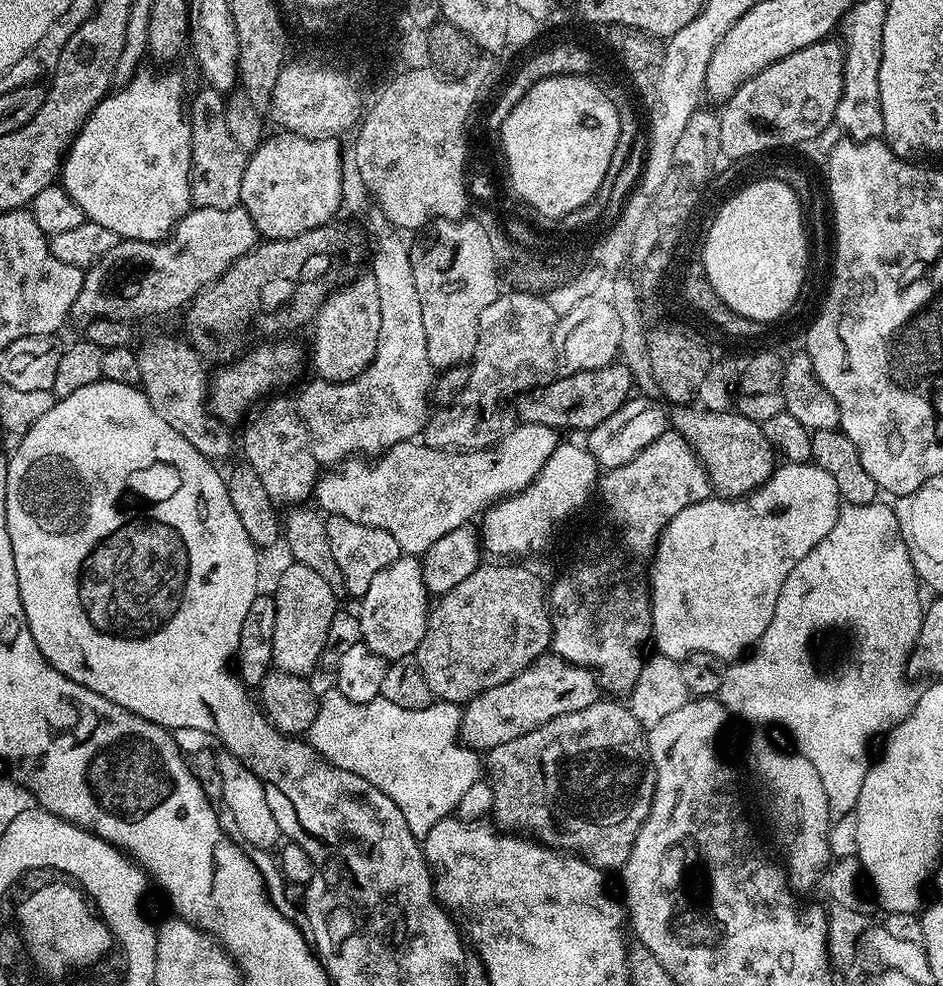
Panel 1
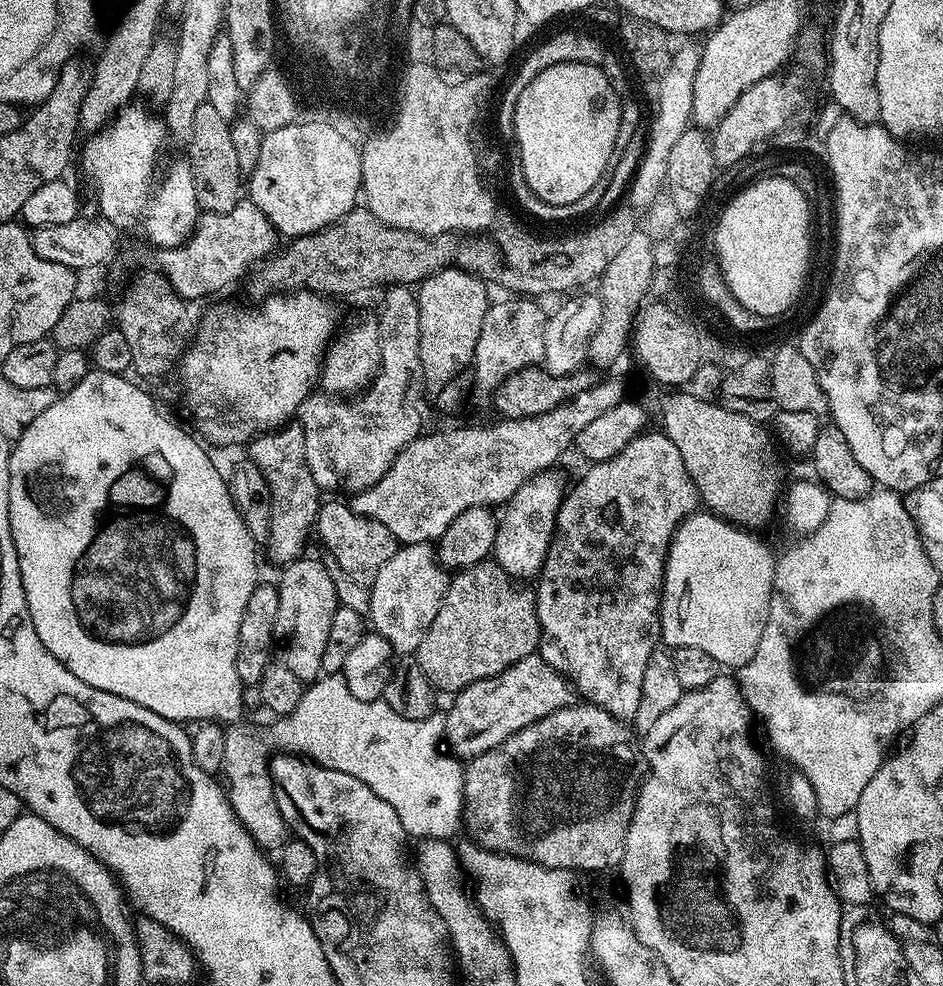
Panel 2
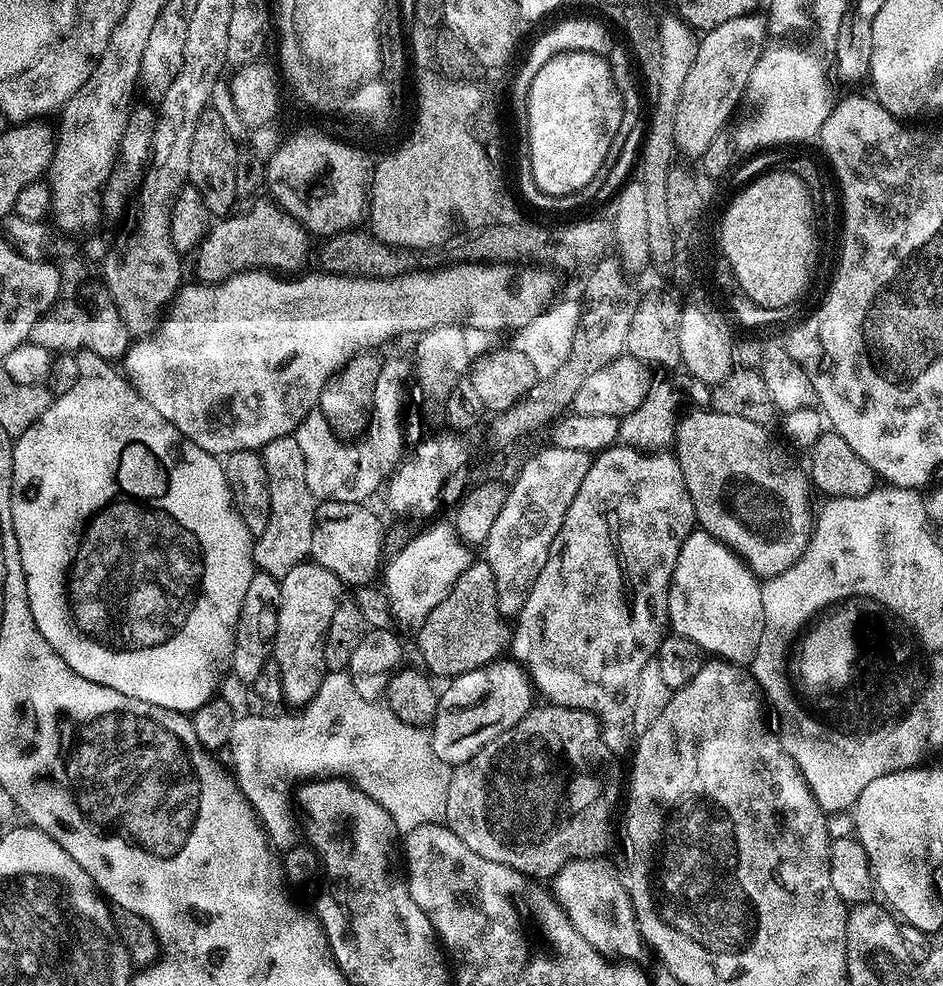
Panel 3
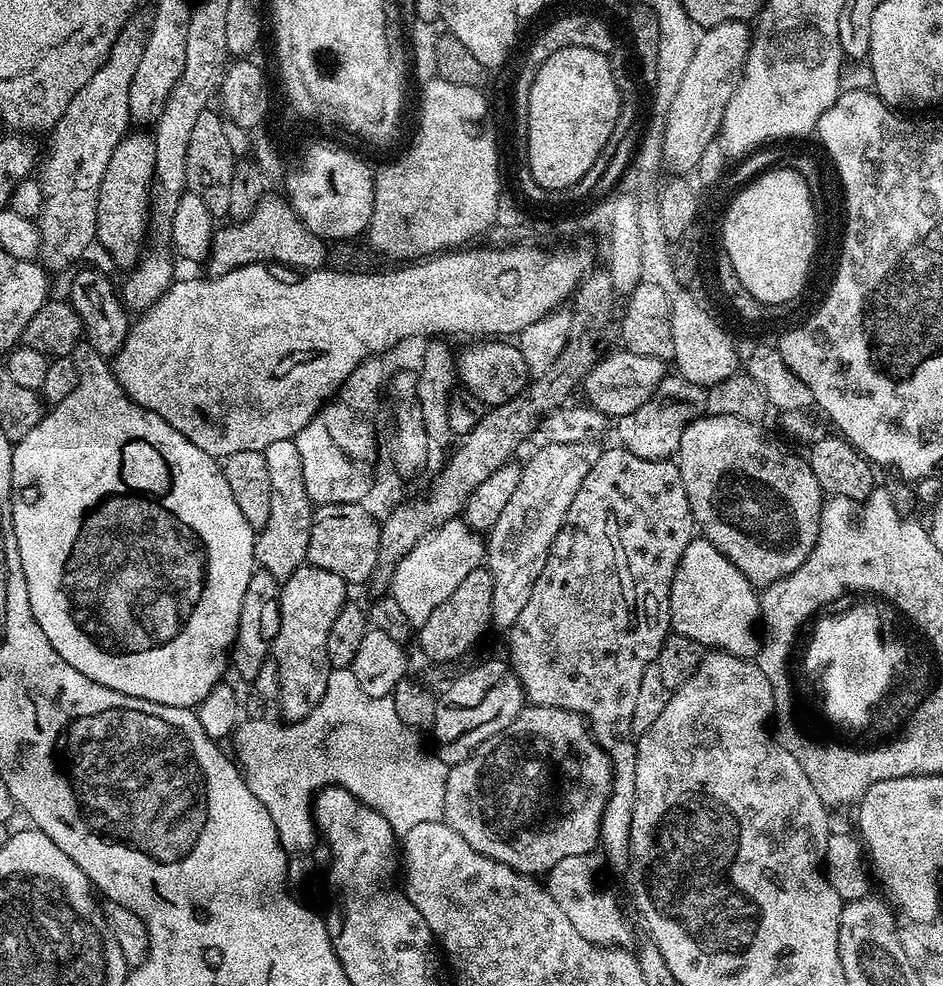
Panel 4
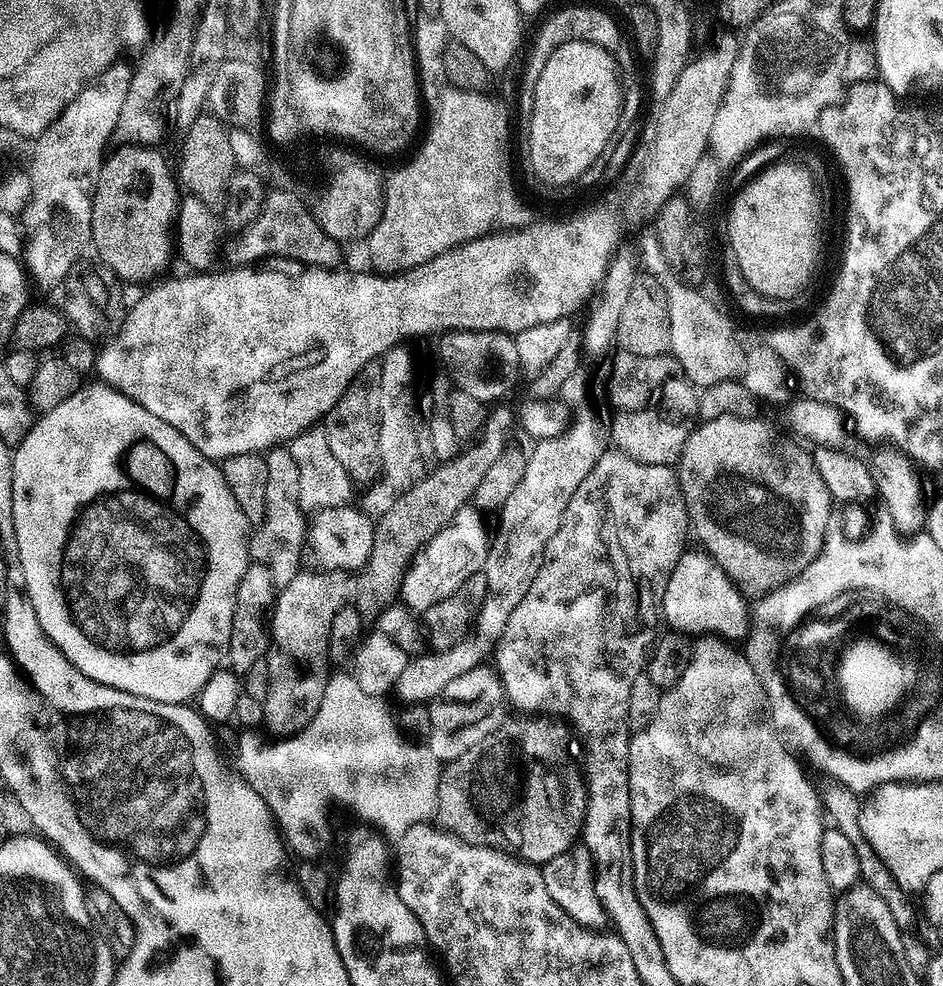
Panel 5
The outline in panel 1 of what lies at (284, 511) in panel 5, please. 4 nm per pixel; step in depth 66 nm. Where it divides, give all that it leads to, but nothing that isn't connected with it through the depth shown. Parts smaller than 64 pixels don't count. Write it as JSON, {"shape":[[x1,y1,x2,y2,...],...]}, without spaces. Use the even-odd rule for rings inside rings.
{"shape":[[288,394,273,395,254,418,247,419,242,434,242,452,243,459,257,471,271,500,278,506,295,506,313,495,320,465,314,458,309,432,301,420,295,399,284,395]]}

